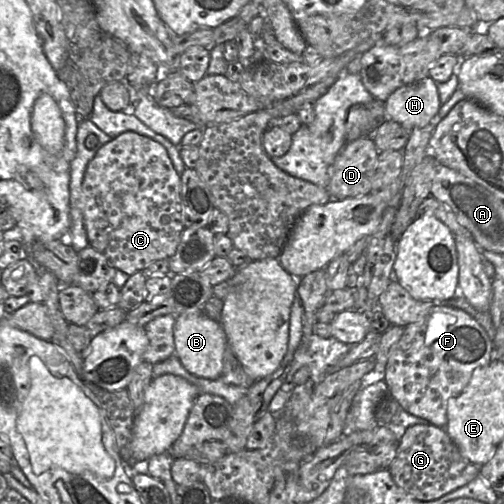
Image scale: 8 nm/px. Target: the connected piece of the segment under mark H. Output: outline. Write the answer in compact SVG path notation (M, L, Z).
M428 76L399 87L384 103L386 117L409 130L426 126L441 106L436 84Z

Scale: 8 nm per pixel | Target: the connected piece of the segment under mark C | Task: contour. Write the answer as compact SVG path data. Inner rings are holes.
M124 132L102 145L88 163L81 186L81 212L88 243L116 269L127 275L141 272L149 263L169 259L180 242L182 199L180 176L165 148L135 132Z

